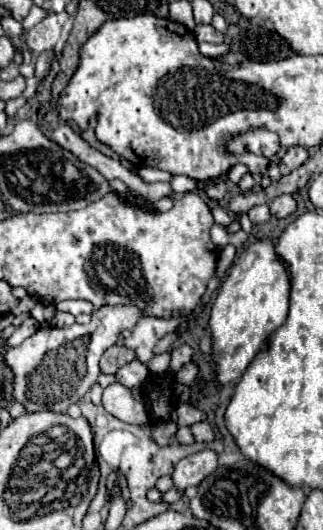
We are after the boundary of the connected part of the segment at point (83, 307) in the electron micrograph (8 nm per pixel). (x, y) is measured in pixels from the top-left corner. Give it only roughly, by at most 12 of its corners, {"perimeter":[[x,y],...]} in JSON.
{"perimeter":[[60,301],[56,309],[68,311],[74,317],[92,313],[90,301]]}

